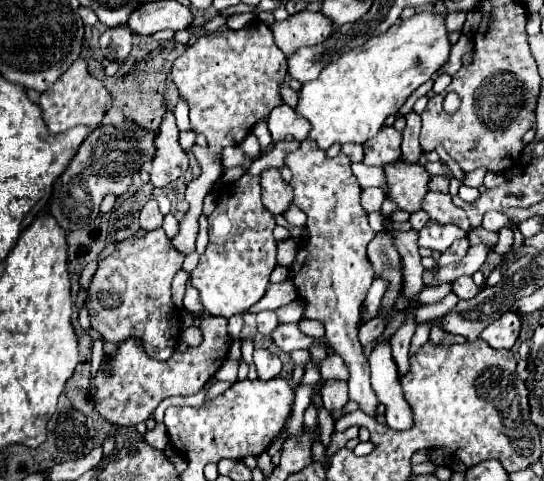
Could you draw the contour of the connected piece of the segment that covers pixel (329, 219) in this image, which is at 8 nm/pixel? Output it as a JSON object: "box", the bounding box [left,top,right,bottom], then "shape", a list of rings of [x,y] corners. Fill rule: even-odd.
{"box":[285,139,380,417],"shape":[[[314,139],[302,141],[299,149],[287,156],[285,164],[292,171],[294,205],[308,215],[306,227],[310,231],[306,247],[298,251],[298,257],[290,267],[290,279],[298,289],[298,297],[306,301],[304,315],[324,323],[328,345],[346,361],[350,369],[350,399],[356,401],[366,415],[376,417],[380,403],[368,383],[368,363],[358,341],[360,307],[376,277],[366,253],[368,243],[374,239],[374,231],[360,205],[362,189],[350,169],[350,159],[344,153],[326,157]]]}

